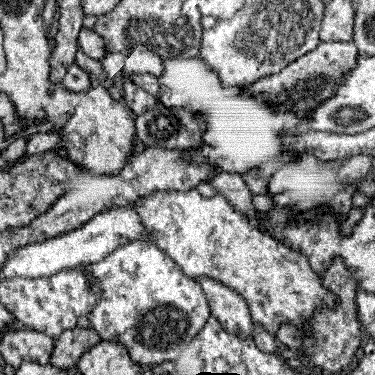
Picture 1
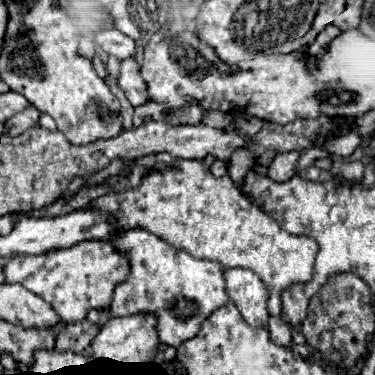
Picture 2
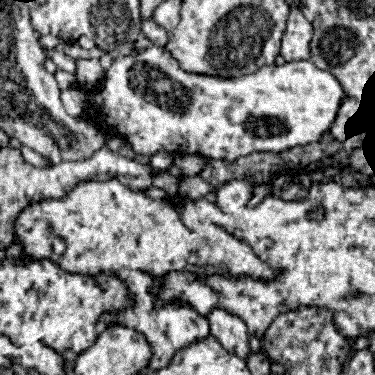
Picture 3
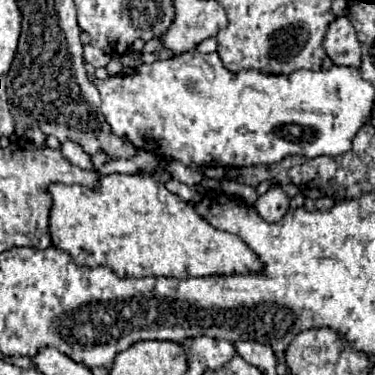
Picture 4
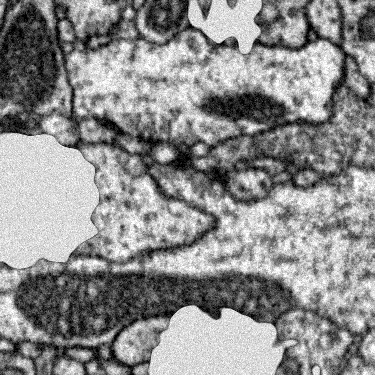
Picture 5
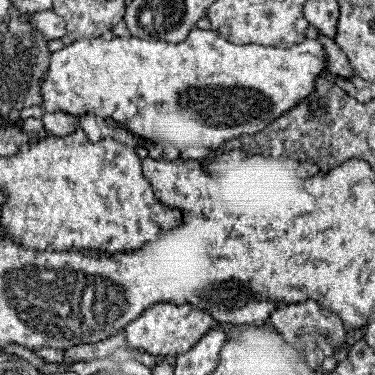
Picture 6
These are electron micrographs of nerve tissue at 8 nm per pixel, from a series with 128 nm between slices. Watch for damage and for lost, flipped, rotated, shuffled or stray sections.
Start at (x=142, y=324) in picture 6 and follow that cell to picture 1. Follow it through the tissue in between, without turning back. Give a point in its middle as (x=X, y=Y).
(x=111, y=374)

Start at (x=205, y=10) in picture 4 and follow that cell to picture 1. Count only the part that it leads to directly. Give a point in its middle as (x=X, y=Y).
(x=224, y=1)

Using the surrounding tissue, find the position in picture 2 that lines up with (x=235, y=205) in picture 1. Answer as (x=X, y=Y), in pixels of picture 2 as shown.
(x=245, y=188)

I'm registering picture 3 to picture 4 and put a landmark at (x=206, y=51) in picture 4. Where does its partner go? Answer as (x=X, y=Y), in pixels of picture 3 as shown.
(x=159, y=45)

